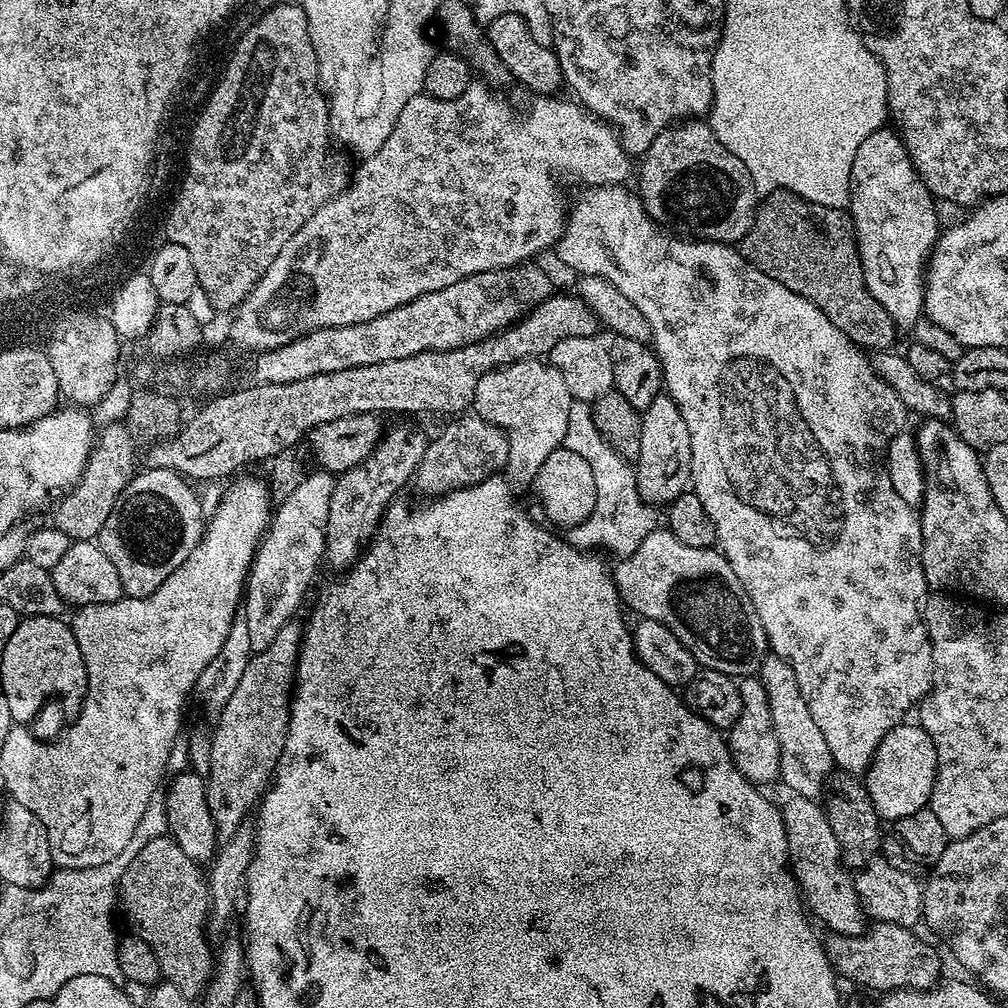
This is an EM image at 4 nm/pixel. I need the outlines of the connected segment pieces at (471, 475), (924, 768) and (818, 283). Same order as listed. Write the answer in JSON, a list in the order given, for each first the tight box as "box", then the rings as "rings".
[{"box":[414,414,508,498],"rings":[[[460,414],[449,420],[452,421],[441,430],[440,436],[429,439],[428,449],[416,467],[414,484],[428,498],[442,496],[456,488],[469,488],[508,463],[508,439],[498,426],[475,414]]]},{"box":[862,722,938,822],"rings":[[[901,722],[893,726],[882,738],[872,764],[863,773],[862,783],[868,791],[881,821],[895,822],[929,807],[938,770],[938,754],[930,734],[919,723]]]},{"box":[738,192,893,352],"rings":[[[769,192],[759,201],[754,222],[738,247],[755,268],[762,270],[762,274],[774,278],[774,282],[782,282],[786,290],[794,290],[794,294],[814,302],[814,306],[818,306],[818,310],[822,310],[822,314],[826,314],[826,318],[830,318],[853,344],[872,352],[886,352],[893,347],[892,319],[886,310],[882,310],[874,294],[866,290],[862,262],[856,249],[856,233],[852,231],[851,215],[845,209],[811,204],[793,192]]]}]

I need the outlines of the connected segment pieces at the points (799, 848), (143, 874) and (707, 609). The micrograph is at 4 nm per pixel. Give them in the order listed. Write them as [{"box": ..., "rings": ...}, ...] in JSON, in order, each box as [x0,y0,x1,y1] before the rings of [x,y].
[{"box":[781,795,866,936],"rings":[[[789,795],[781,803],[784,829],[787,832],[788,856],[793,876],[801,897],[809,911],[815,914],[835,935],[858,936],[866,922],[855,881],[844,865],[841,848],[832,831],[825,809],[815,800],[799,795]]]},{"box":[118,834,214,998],"rings":[[[165,834],[146,842],[142,850],[138,850],[130,866],[126,866],[118,885],[118,908],[130,926],[129,931],[152,947],[163,979],[191,998],[204,992],[214,970],[214,956],[205,936],[206,921],[210,915],[208,881],[205,873],[200,873],[200,868],[197,861],[186,858],[182,846],[178,846],[171,835]]]},{"box":[614,526,768,678],"rings":[[[660,526],[646,534],[642,544],[617,564],[620,565],[614,568],[614,579],[621,605],[629,613],[637,612],[637,617],[653,619],[668,627],[694,656],[700,668],[718,670],[733,678],[751,676],[759,669],[768,642],[764,624],[754,610],[754,602],[750,602],[748,591],[742,582],[738,582],[738,574],[734,574],[723,552],[715,547],[686,546],[678,542],[667,527]]]}]

